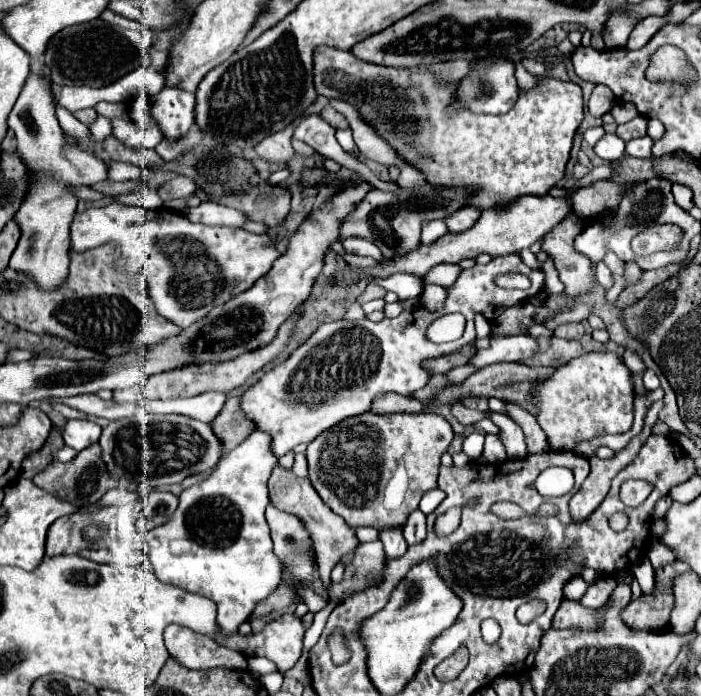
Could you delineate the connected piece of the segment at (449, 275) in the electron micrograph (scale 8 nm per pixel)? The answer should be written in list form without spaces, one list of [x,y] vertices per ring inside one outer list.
[[[437,264],[435,268],[431,268],[423,276],[423,280],[425,280],[425,284],[439,284],[439,286],[450,287],[455,284],[459,274],[461,274],[459,264]]]

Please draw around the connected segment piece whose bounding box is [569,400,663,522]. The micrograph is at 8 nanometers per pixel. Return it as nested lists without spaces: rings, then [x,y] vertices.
[[[663,400],[655,402],[649,408],[641,434],[633,436],[631,442],[619,454],[615,454],[613,458],[607,458],[607,460],[599,460],[599,458],[591,458],[589,460],[591,462],[591,472],[589,472],[587,480],[583,482],[579,492],[575,492],[571,496],[571,500],[569,500],[569,512],[571,512],[571,520],[573,522],[587,520],[599,508],[599,504],[603,502],[603,498],[609,492],[609,484],[611,484],[613,476],[621,468],[625,468],[639,454],[643,442],[651,436],[651,428],[655,426],[657,414],[659,414],[661,408],[663,408]]]

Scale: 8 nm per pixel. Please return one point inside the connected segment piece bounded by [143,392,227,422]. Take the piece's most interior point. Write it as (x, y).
(206, 406)

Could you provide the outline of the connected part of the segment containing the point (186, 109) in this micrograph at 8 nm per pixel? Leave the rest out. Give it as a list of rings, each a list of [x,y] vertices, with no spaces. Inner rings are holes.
[[[163,88],[159,94],[150,97],[150,106],[149,114],[161,128],[165,140],[181,140],[193,126],[195,94]]]

